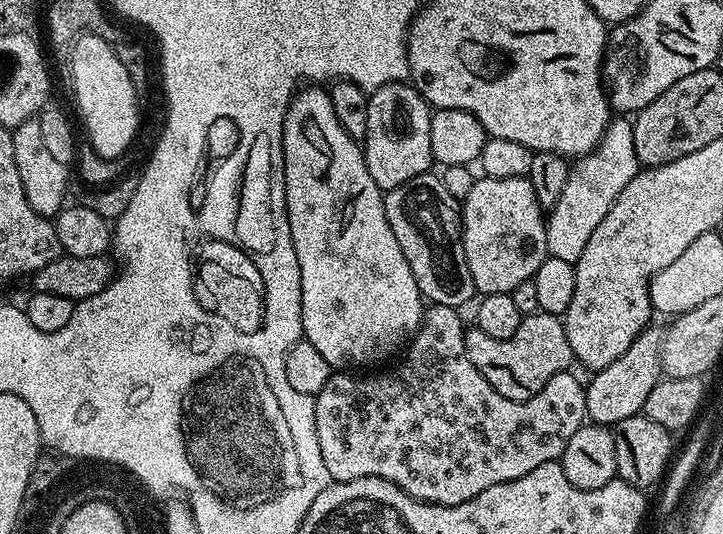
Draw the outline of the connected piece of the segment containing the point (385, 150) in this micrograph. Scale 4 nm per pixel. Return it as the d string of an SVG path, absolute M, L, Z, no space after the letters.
M411 83L387 84L368 97L366 134L362 141L366 170L381 190L397 188L433 167L430 122L433 109Z

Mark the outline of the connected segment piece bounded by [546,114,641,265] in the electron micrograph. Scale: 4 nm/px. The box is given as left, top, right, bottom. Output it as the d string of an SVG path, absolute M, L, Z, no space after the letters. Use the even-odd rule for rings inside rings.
M620 114L609 119L606 130L598 142L598 146L585 156L579 157L569 167L566 186L562 189L562 198L546 216L546 246L548 255L562 258L562 262L576 264L582 258L582 250L590 234L606 218L610 206L614 206L618 194L626 190L626 182L636 176L641 167L634 150L634 130L632 120L627 115Z

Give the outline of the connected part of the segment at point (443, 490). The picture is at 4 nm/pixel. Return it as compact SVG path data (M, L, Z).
M432 304L425 311L420 328L403 353L403 356L405 355L404 361L397 368L392 368L389 372L380 372L377 376L351 376L353 374L351 371L336 370L328 377L326 386L322 386L322 390L314 399L316 401L318 450L322 450L322 462L326 462L329 481L377 476L383 480L394 482L394 486L398 486L415 500L425 500L428 504L461 504L482 494L482 490L490 490L490 486L498 486L502 482L522 478L522 474L530 474L530 470L551 460L559 461L563 456L566 442L570 442L570 438L574 438L576 431L586 423L588 411L586 410L586 394L584 393L585 385L582 380L580 384L579 378L574 374L575 371L569 370L554 374L554 378L550 378L550 382L546 382L546 386L542 386L542 390L538 390L538 394L534 394L534 398L529 400L511 400L498 394L498 390L494 390L494 386L490 386L490 382L486 382L486 378L482 378L482 374L478 374L478 366L474 366L474 362L470 362L470 358L466 354L466 342L464 341L466 324L465 321L460 321L460 315L461 313L457 309L450 306Z

